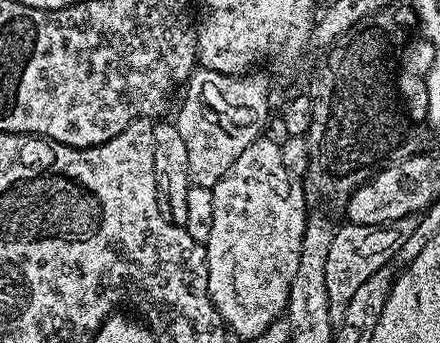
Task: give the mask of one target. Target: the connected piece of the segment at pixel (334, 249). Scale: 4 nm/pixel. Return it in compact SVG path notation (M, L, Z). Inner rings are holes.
M407 215L398 221L364 226L362 224L346 223L333 232L329 252L326 255L325 286L327 303L331 317L339 321L350 300L358 293L358 288L364 285L374 273L383 270L396 255L396 250L416 231L417 216Z

